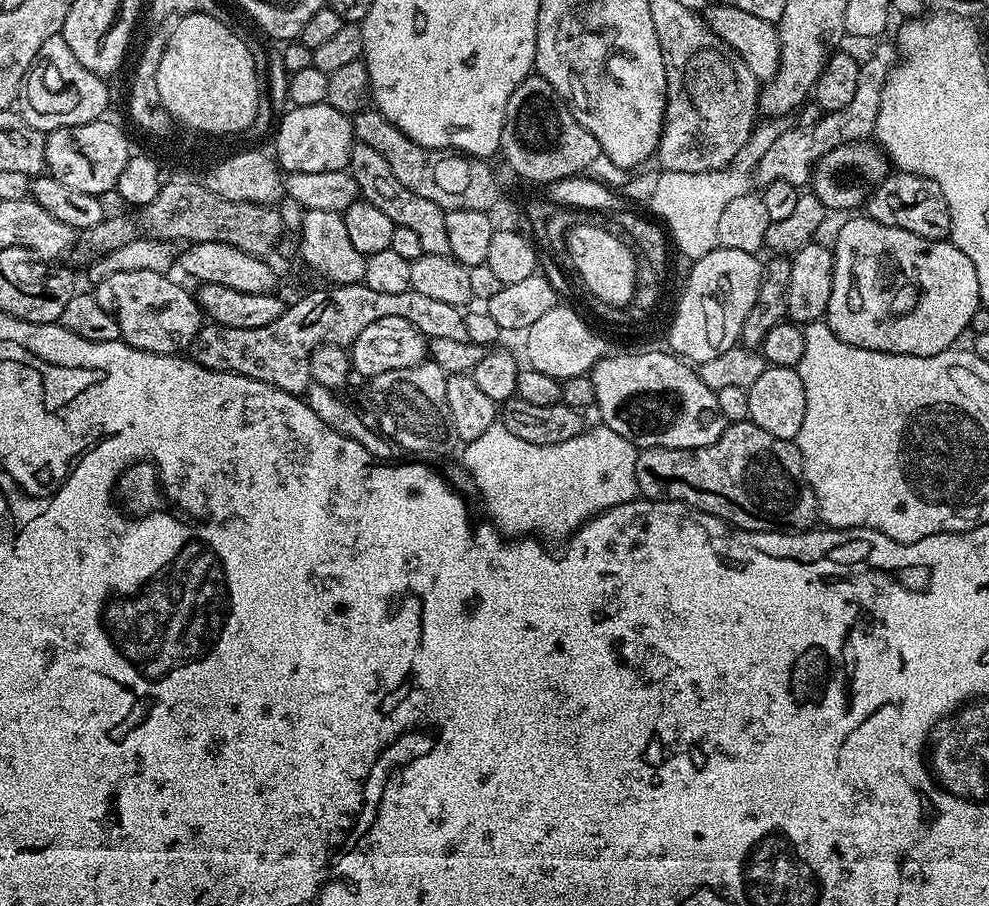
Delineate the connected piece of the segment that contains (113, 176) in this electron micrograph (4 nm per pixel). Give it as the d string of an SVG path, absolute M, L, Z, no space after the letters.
M108 118L49 132L44 137L44 145L47 175L58 178L58 182L63 182L74 190L82 190L85 194L101 198L107 197L107 192L115 193L116 183L130 155L127 134L118 125L111 124Z

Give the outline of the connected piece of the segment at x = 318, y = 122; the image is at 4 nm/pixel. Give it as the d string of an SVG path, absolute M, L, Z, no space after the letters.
M322 103L289 107L279 120L274 159L285 173L323 174L326 171L347 169L354 143L352 121L348 114L340 113L328 103Z

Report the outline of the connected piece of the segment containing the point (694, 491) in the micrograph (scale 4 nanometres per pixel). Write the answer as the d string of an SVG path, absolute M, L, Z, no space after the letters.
M749 419L729 423L725 427L724 433L714 442L710 442L710 446L702 446L701 448L645 448L637 451L636 477L641 497L649 500L673 500L679 504L688 504L691 508L724 520L731 524L733 529L742 532L806 532L815 525L812 523L817 523L818 520L814 490L809 486L808 479L804 476L804 459L799 448L791 440L774 438L774 434L766 434L766 430L762 430L762 426L752 423Z

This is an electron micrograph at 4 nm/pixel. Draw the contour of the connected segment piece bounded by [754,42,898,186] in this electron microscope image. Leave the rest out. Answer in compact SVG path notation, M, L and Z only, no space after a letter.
M892 42L878 45L868 57L863 57L858 70L858 86L854 89L852 101L847 106L842 106L842 110L823 113L818 124L810 126L809 129L797 126L785 127L784 133L774 138L770 150L766 150L762 162L758 162L755 183L763 186L775 180L781 180L797 186L807 185L812 179L813 170L816 169L822 157L830 154L830 150L843 144L867 141L876 131L878 110L882 106L882 90L897 63L898 48Z

